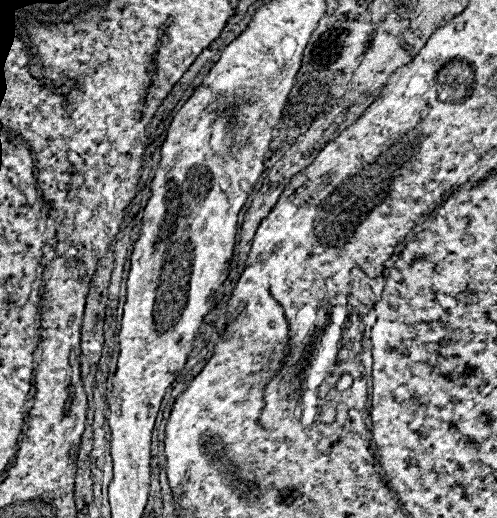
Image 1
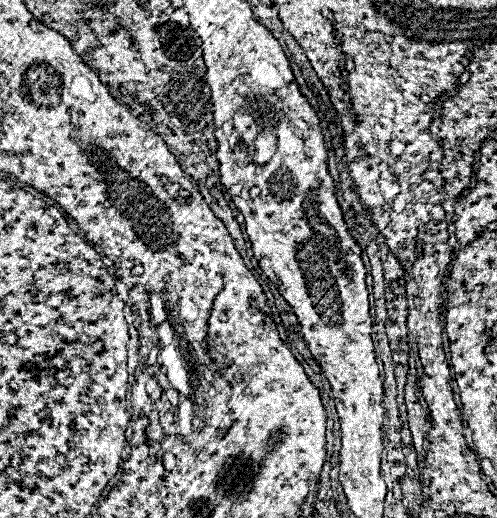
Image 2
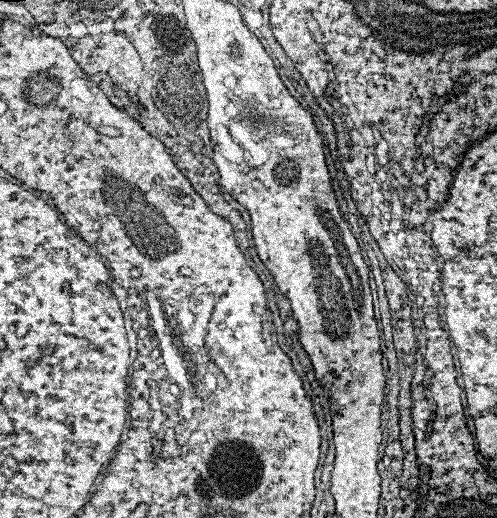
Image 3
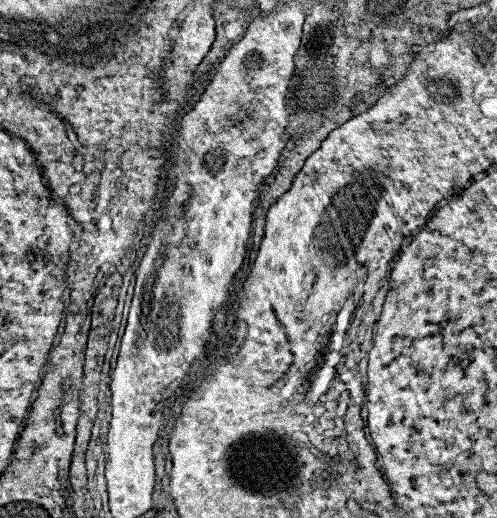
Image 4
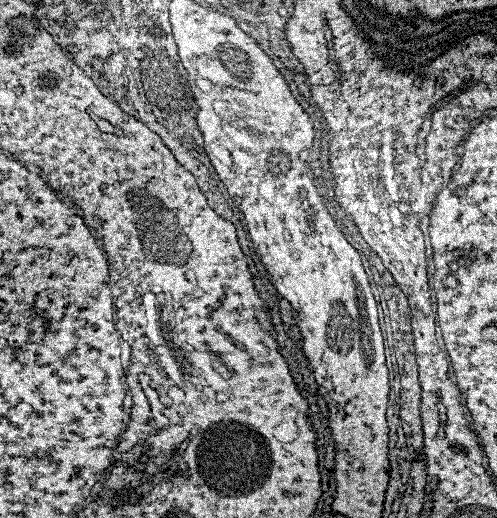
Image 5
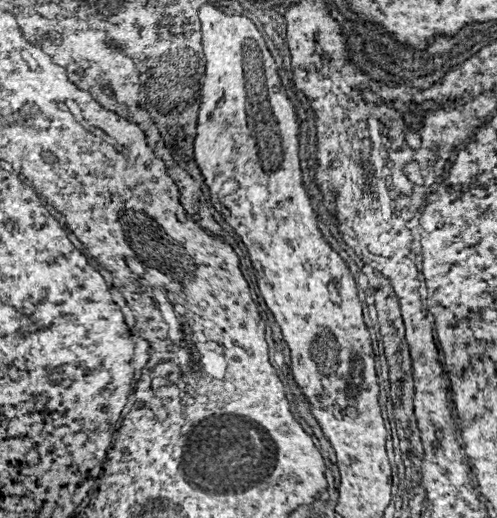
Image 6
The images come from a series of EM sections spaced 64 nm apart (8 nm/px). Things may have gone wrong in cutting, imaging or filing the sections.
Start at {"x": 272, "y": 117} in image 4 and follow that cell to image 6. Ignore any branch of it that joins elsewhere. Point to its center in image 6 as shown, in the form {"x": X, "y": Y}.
{"x": 247, "y": 135}

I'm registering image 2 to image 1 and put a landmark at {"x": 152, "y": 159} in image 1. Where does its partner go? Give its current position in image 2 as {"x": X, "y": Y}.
{"x": 339, "y": 164}

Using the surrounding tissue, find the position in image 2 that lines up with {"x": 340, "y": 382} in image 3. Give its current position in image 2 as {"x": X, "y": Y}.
{"x": 339, "y": 374}

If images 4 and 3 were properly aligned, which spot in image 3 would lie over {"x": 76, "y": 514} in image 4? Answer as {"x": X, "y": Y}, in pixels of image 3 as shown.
{"x": 410, "y": 514}

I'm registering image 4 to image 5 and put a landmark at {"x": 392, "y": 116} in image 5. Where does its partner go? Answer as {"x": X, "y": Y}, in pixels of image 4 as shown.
{"x": 107, "y": 123}

